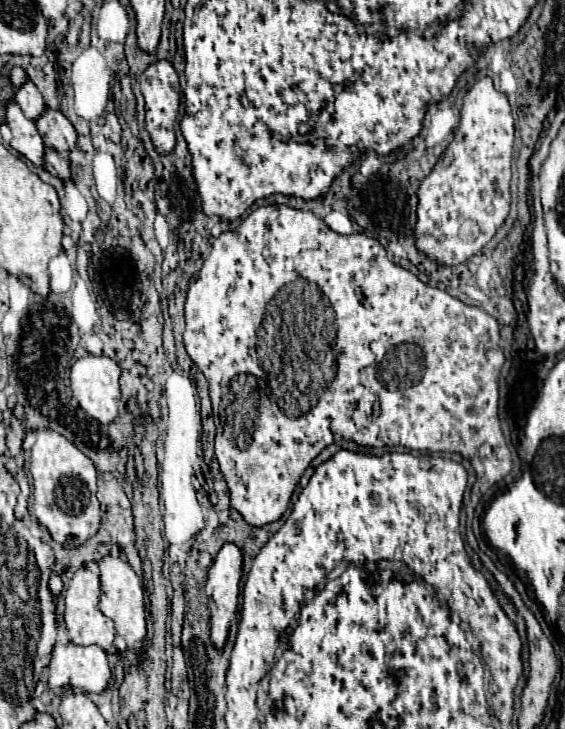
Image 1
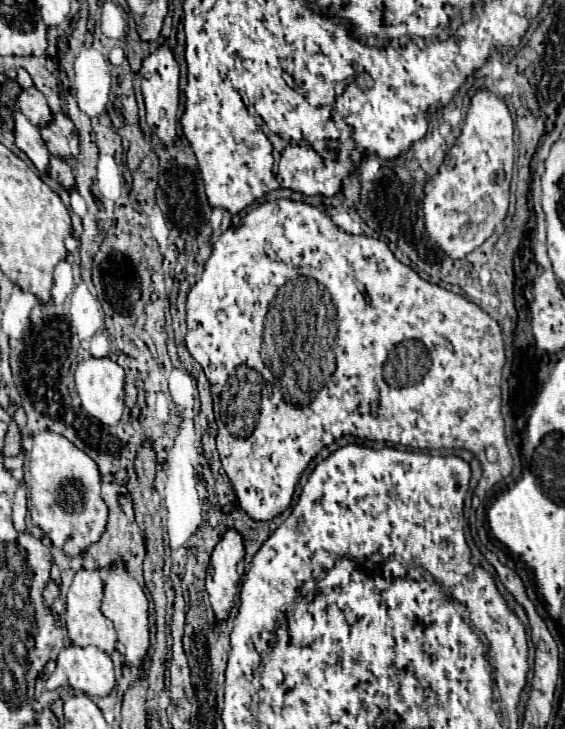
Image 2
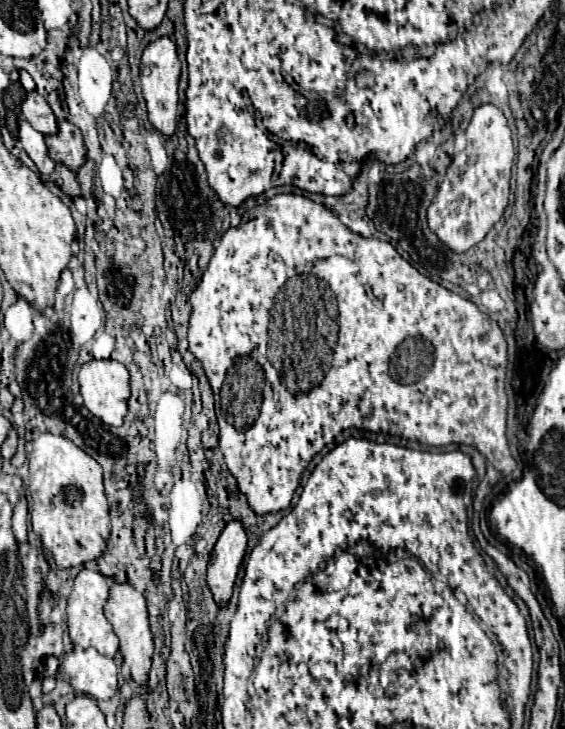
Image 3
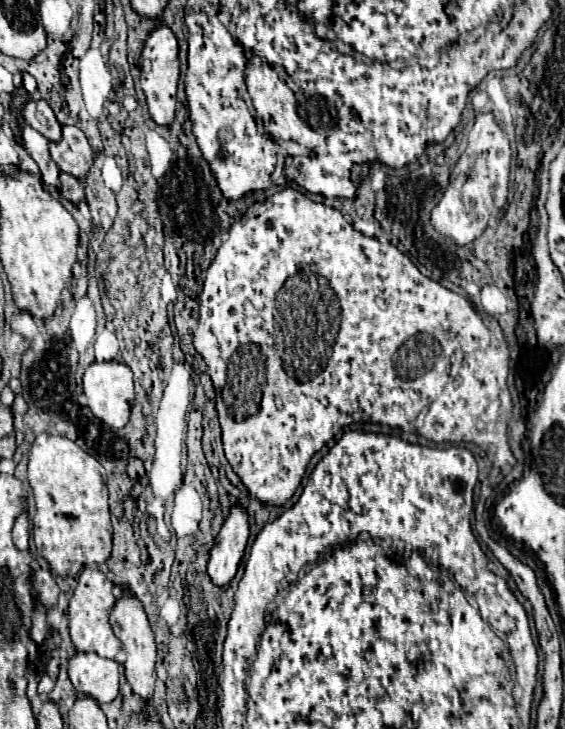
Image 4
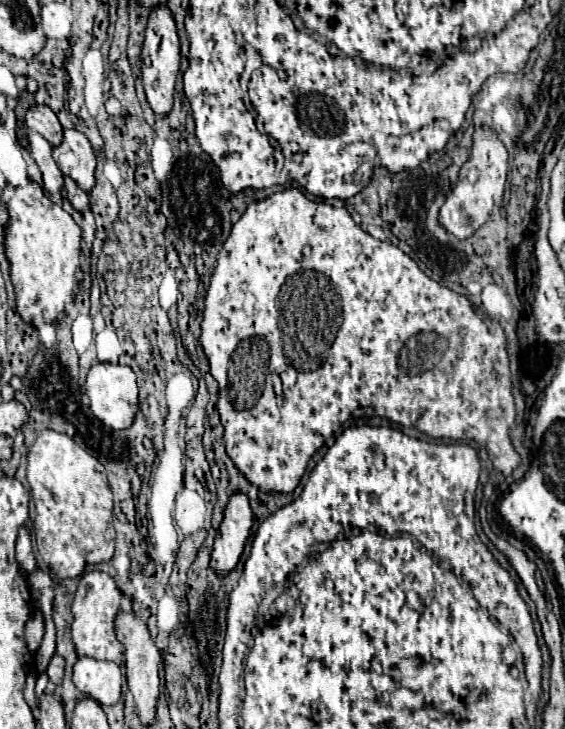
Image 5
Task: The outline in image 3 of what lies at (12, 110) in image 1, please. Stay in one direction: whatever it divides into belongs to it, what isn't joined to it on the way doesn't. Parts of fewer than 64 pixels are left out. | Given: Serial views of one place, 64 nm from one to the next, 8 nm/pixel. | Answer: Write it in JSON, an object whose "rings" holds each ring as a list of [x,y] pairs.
{"rings":[[[20,120],[18,124],[18,140],[24,146],[24,150],[28,152],[28,156],[34,160],[34,164],[38,166],[40,174],[44,180],[50,180],[54,174],[54,160],[48,156],[46,150],[46,142],[44,142],[44,134],[38,134],[26,120]]]}

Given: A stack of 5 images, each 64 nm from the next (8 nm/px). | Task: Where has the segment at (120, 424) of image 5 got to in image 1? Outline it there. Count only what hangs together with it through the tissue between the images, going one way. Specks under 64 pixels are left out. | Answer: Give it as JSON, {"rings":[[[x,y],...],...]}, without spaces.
{"rings":[[[84,356],[76,360],[70,372],[72,380],[72,394],[78,400],[80,408],[86,410],[92,418],[96,418],[102,424],[110,424],[118,416],[118,404],[120,404],[120,374],[122,370],[118,368],[116,362],[112,362],[108,356]]]}

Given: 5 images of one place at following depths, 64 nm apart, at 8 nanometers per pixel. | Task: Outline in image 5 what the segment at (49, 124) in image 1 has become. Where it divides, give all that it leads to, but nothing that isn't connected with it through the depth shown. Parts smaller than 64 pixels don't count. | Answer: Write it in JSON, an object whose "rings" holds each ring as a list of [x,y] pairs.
{"rings":[[[64,130],[64,142],[54,148],[54,160],[64,176],[70,176],[84,192],[96,184],[96,154],[88,138],[78,130]]]}

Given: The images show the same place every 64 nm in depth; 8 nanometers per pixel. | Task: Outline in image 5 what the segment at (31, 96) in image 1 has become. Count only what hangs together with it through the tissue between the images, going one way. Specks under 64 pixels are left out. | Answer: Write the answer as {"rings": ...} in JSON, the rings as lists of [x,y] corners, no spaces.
{"rings":[[[34,106],[26,114],[26,126],[38,134],[42,134],[52,146],[60,146],[62,142],[62,126],[56,114],[48,106]]]}

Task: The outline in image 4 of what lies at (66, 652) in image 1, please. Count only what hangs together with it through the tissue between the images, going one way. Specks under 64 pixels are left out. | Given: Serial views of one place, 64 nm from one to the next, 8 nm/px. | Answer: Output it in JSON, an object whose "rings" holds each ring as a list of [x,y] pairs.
{"rings":[[[78,652],[68,662],[68,676],[74,688],[92,696],[96,702],[112,702],[118,696],[118,666],[114,660],[100,658],[94,652]]]}

